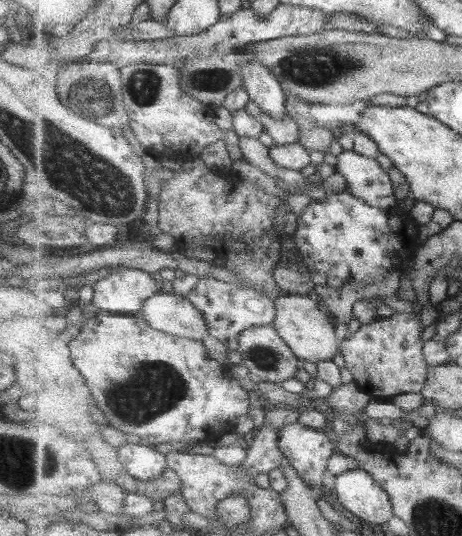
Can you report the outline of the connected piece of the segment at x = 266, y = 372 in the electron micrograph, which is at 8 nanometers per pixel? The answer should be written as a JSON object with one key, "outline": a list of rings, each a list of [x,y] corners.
{"outline":[[[274,323],[244,331],[240,353],[249,371],[265,382],[282,384],[297,377],[300,357]]]}

